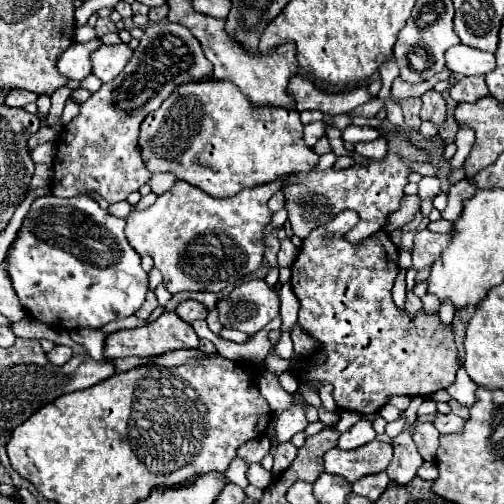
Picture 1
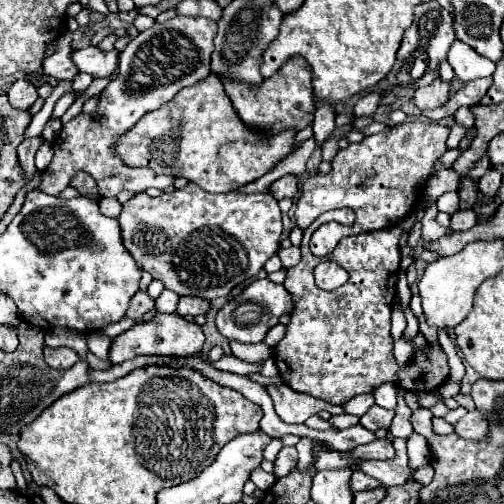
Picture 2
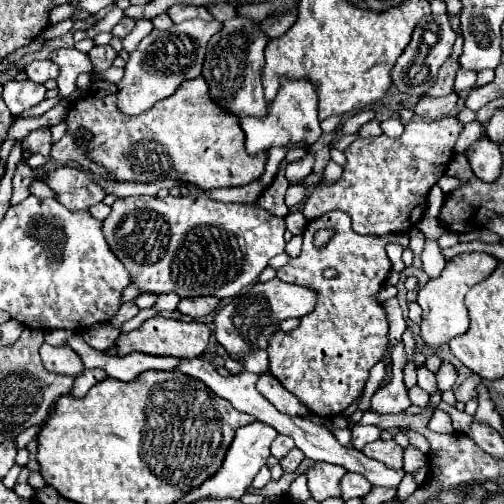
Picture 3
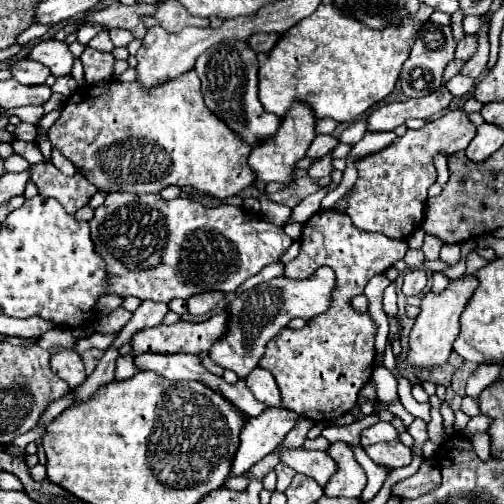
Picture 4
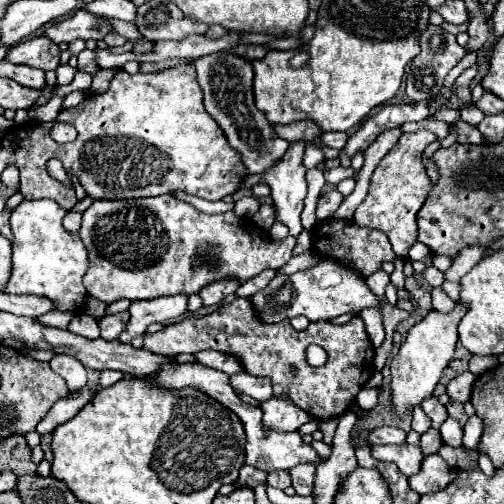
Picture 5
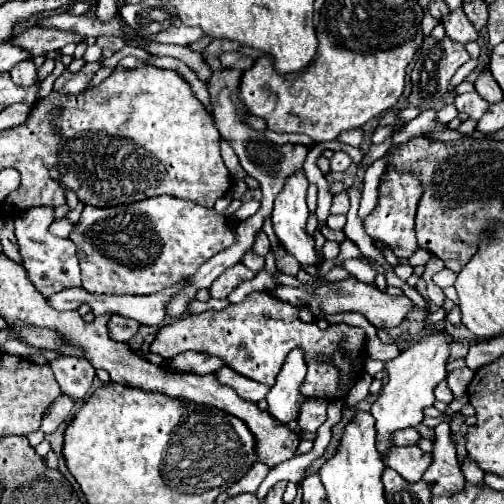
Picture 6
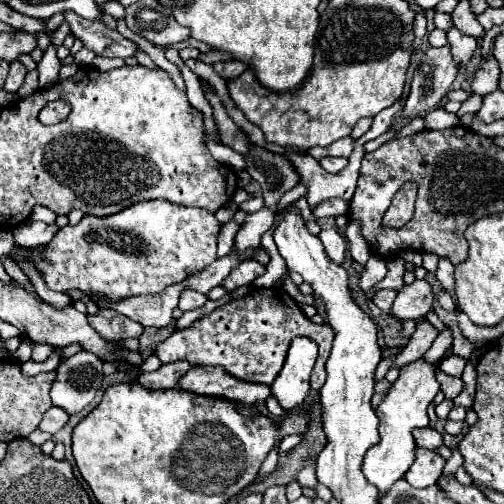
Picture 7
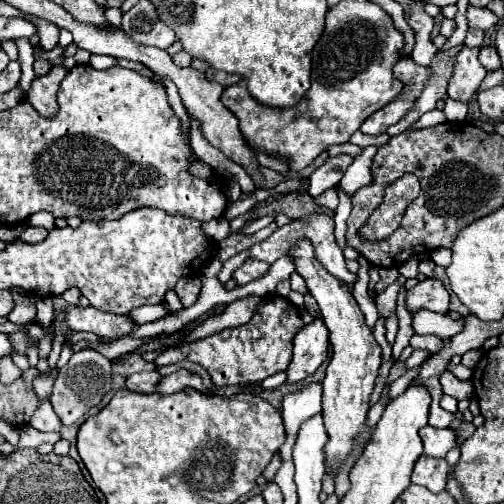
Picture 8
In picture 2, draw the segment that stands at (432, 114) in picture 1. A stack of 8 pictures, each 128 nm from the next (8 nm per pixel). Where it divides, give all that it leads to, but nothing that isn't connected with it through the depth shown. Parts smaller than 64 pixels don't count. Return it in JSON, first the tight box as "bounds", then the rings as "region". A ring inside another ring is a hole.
{"bounds":[414,78,450,110],"region":[[[436,78],[432,84],[428,84],[424,88],[418,88],[414,92],[414,98],[416,98],[416,106],[420,110],[426,110],[426,108],[436,108],[436,106],[446,104],[448,94],[450,94],[450,82],[444,82],[442,78]]]}

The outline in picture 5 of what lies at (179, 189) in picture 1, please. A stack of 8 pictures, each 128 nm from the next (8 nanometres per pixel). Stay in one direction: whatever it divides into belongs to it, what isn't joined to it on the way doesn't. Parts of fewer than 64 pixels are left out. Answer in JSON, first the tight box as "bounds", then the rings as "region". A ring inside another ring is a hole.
{"bounds":[78,194,296,304],"region":[[[164,194],[158,198],[136,198],[136,200],[94,200],[92,206],[82,214],[82,228],[78,230],[86,250],[88,250],[88,272],[84,276],[84,286],[88,296],[112,304],[120,298],[128,300],[150,300],[158,296],[172,296],[178,292],[196,294],[204,284],[222,278],[240,278],[246,282],[266,268],[282,268],[292,258],[296,246],[294,236],[284,240],[272,240],[268,234],[256,234],[256,224],[250,218],[240,218],[234,212],[226,214],[202,214],[192,204]]]}

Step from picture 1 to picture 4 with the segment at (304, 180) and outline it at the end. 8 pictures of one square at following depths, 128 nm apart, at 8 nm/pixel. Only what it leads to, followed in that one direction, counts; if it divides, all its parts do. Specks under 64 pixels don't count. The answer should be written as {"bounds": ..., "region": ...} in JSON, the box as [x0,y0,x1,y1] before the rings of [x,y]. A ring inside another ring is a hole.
{"bounds":[346,110,476,240],"region":[[[452,110],[420,130],[408,130],[404,136],[396,138],[390,148],[356,162],[358,180],[346,208],[352,224],[360,230],[382,232],[392,240],[406,240],[420,228],[426,206],[426,190],[436,182],[432,156],[436,152],[454,154],[458,150],[466,150],[474,134],[476,126],[468,120],[468,116],[462,110]]]}

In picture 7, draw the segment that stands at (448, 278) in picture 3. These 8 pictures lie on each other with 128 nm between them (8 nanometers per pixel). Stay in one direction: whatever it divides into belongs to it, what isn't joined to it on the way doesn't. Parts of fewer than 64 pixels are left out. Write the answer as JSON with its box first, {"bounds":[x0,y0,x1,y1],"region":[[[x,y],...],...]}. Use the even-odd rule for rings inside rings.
{"bounds":[362,360,440,498],"region":[[[424,360],[406,364],[400,378],[388,390],[386,400],[376,408],[376,416],[380,418],[380,426],[378,426],[380,442],[366,452],[362,472],[364,472],[366,480],[378,488],[380,498],[386,496],[386,492],[392,488],[394,482],[398,482],[406,476],[406,472],[410,470],[410,466],[416,458],[416,440],[412,436],[412,430],[420,428],[420,426],[428,426],[430,420],[428,420],[426,410],[428,410],[428,404],[432,402],[432,398],[440,390],[434,370],[436,370],[436,366],[428,364]]]}

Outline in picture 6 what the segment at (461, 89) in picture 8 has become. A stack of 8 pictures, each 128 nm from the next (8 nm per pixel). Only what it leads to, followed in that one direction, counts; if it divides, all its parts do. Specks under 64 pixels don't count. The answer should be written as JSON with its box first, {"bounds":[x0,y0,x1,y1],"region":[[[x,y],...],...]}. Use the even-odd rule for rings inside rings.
{"bounds":[442,8,478,44],"region":[[[456,8],[450,12],[448,20],[442,20],[444,28],[446,28],[446,36],[452,42],[458,44],[468,44],[468,42],[478,42],[478,32],[472,26],[472,22],[466,20],[466,14],[462,8]]]}

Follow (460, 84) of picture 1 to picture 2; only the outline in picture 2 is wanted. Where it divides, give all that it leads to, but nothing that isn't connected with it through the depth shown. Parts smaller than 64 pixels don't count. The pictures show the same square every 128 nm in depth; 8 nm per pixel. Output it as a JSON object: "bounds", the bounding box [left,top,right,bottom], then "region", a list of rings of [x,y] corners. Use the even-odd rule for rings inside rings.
{"bounds":[424,76,492,122],"region":[[[488,76],[488,78],[474,80],[474,82],[468,82],[468,84],[464,84],[464,86],[448,100],[448,104],[444,104],[444,106],[440,106],[440,108],[434,108],[434,110],[424,110],[424,116],[430,118],[432,122],[438,122],[438,120],[442,120],[442,118],[446,118],[446,116],[456,114],[456,110],[458,110],[460,106],[478,104],[478,100],[486,94],[486,90],[490,88],[490,84],[492,84],[492,78],[490,78],[490,76]]]}

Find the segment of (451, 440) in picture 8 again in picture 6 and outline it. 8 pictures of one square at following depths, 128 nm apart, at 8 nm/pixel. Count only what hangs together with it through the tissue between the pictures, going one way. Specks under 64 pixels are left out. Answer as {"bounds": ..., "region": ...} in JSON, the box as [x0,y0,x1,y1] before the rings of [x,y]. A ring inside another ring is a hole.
{"bounds":[396,428,420,446],"region":[[[404,428],[396,432],[396,446],[414,446],[420,440],[420,432],[416,428]]]}

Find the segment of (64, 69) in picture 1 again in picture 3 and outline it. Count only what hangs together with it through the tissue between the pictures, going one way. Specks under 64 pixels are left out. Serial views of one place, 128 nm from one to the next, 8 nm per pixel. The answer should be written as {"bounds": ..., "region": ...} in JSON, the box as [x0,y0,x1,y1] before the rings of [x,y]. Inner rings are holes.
{"bounds":[24,60,58,84],"region":[[[34,60],[34,62],[30,62],[30,64],[24,68],[24,72],[26,72],[28,80],[32,80],[32,82],[36,82],[36,84],[44,84],[46,80],[58,76],[56,64],[52,64],[50,60],[42,60],[42,62]]]}

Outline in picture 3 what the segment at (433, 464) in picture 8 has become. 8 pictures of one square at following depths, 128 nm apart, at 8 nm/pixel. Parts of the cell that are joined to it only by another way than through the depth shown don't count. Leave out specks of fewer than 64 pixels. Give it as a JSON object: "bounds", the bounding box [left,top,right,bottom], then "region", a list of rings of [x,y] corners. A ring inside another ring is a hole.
{"bounds":[362,440,404,470],"region":[[[376,440],[376,442],[368,444],[368,446],[364,446],[362,452],[368,458],[374,458],[374,460],[378,460],[382,464],[388,464],[388,468],[392,468],[392,470],[400,470],[404,466],[402,448],[394,440]]]}

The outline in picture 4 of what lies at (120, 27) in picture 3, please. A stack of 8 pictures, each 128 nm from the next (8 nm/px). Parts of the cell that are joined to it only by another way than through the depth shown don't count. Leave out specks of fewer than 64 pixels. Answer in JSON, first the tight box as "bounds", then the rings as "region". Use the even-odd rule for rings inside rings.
{"bounds":[110,30,134,46],"region":[[[110,30],[110,40],[114,42],[114,46],[128,46],[134,38],[130,36],[130,32],[124,32],[124,30]]]}

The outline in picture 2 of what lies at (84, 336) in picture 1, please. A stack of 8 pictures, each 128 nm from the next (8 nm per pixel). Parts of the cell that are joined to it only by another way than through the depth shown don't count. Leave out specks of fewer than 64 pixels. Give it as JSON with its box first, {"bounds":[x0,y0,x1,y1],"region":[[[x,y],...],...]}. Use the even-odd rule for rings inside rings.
{"bounds":[86,334,112,360],"region":[[[88,334],[86,340],[88,340],[88,348],[94,356],[98,356],[102,360],[108,360],[108,350],[110,350],[112,342],[110,338],[106,338],[102,334]]]}

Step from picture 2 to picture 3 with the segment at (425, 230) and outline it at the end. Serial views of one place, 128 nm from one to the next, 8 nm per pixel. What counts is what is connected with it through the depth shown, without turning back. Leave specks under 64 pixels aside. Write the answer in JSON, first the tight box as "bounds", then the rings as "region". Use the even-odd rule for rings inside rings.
{"bounds":[420,240,446,278],"region":[[[426,240],[426,246],[424,246],[424,252],[420,256],[422,260],[422,268],[424,272],[430,276],[430,278],[438,278],[446,266],[446,258],[442,256],[442,250],[438,246],[438,242],[432,242],[432,240]]]}

